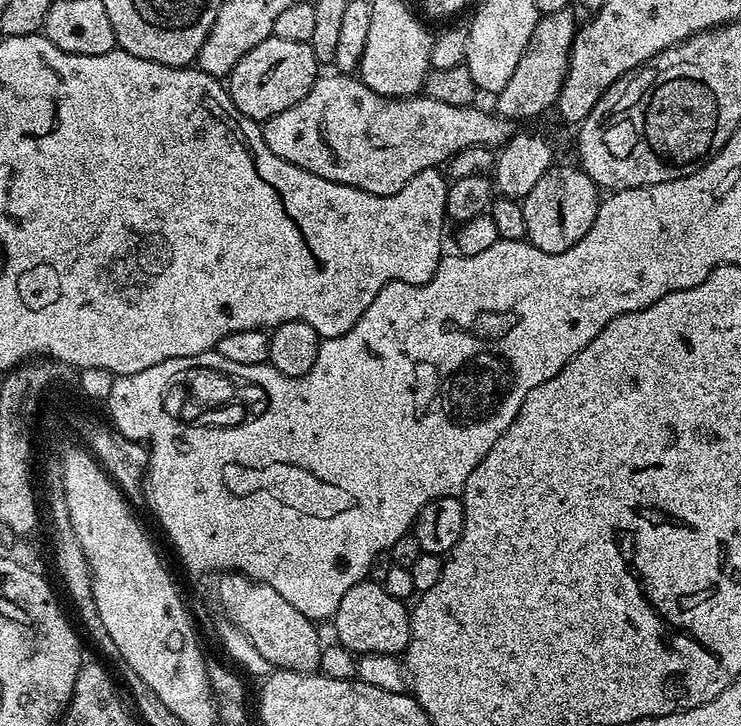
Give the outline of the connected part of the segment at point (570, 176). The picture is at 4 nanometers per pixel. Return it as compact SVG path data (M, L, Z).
M557 163L546 170L534 190L523 198L526 214L526 237L528 243L546 254L562 254L570 250L594 226L594 218L602 199L596 183L579 166Z

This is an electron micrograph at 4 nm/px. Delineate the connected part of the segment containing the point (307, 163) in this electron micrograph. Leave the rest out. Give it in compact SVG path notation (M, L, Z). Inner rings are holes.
M348 74L331 75L321 75L302 102L294 102L290 110L282 110L282 114L274 114L274 118L262 124L266 146L270 146L278 158L330 182L354 186L379 196L398 194L398 190L402 190L410 178L427 168L440 168L466 147L484 145L496 150L507 144L514 135L513 121L492 110L483 112L480 106L450 106L450 102L438 102L427 94L399 98L379 96L359 78Z

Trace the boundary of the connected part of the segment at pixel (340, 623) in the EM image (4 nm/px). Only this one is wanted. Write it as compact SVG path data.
M365 578L359 584L350 586L338 602L338 610L331 617L330 624L336 627L338 644L352 654L390 655L399 657L408 651L412 640L412 617L405 601L390 598L383 583Z

